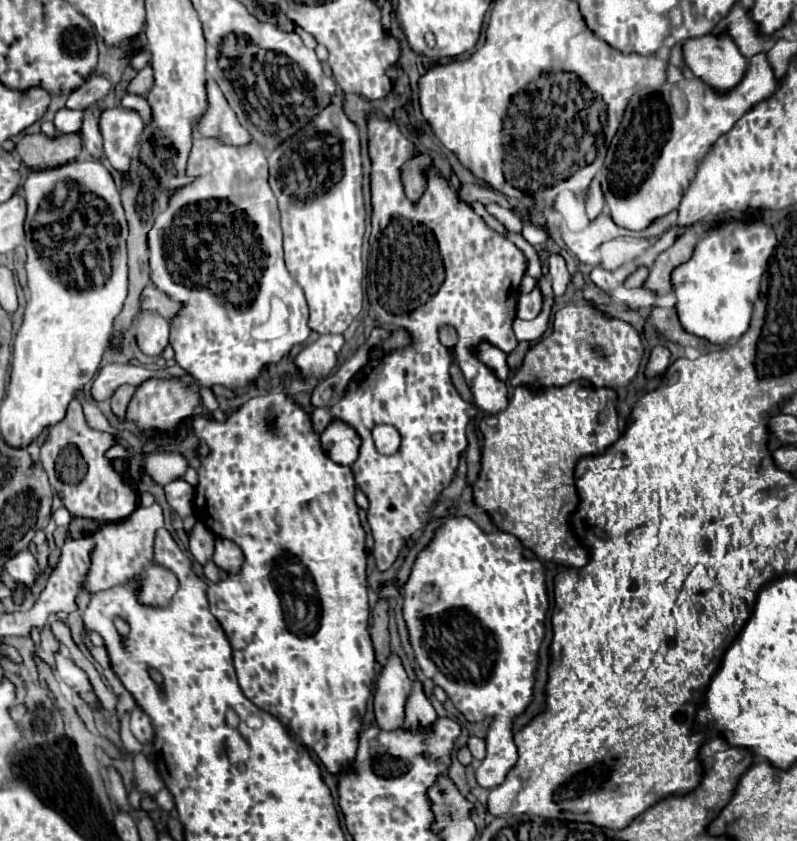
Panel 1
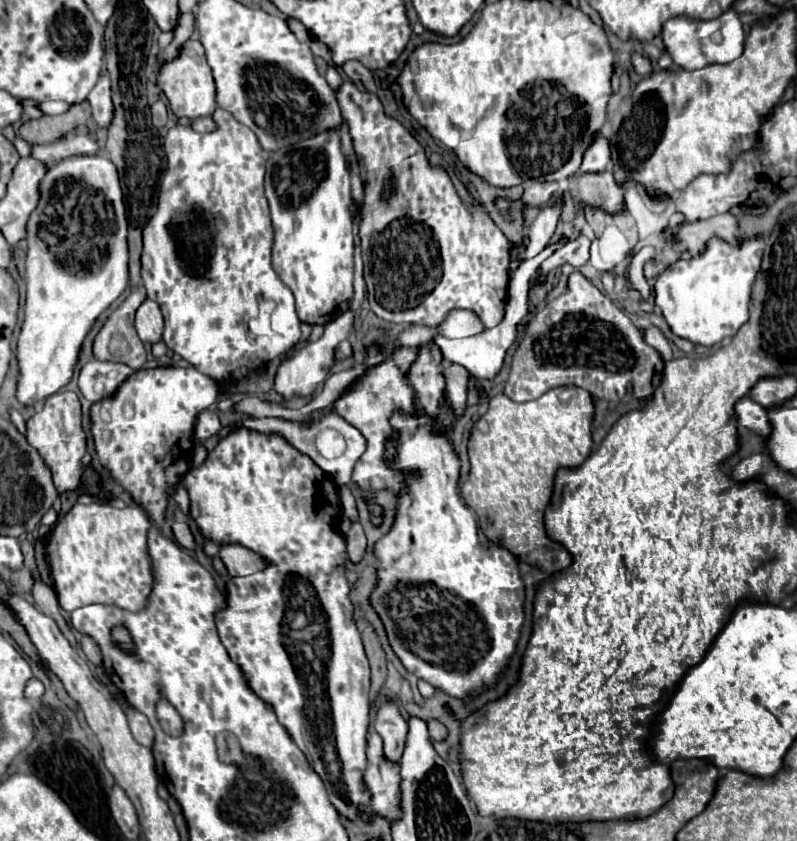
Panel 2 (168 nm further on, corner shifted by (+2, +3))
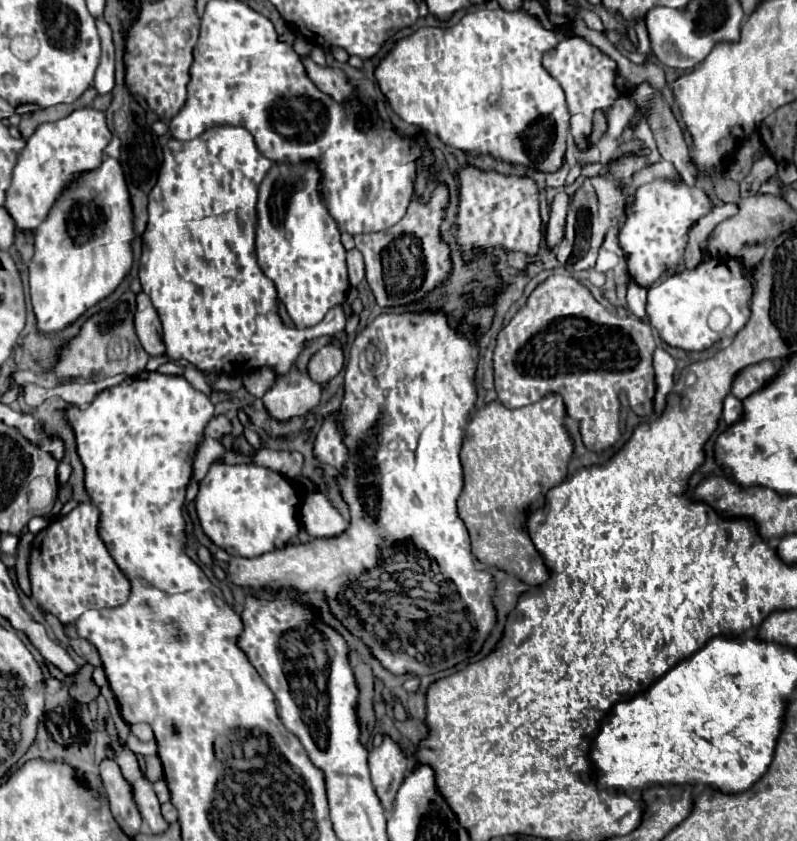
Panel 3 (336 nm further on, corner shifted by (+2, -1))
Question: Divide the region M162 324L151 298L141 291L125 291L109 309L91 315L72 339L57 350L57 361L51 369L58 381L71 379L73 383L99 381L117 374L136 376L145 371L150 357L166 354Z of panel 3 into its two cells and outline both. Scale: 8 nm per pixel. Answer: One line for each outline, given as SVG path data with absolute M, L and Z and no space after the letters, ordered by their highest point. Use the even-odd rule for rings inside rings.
M133 289L125 291L119 301L109 309L91 315L72 339L57 350L57 361L51 369L58 381L71 379L73 383L99 381L117 374L136 376L145 371L149 355L141 346L134 326L136 294Z
M141 291L136 294L136 311L134 326L137 337L149 357L159 357L166 354L163 341L162 324L157 310L153 307L151 298Z

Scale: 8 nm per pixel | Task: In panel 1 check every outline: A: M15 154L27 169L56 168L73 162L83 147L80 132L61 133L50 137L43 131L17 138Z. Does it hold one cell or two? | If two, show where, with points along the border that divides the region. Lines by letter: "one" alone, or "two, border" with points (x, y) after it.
A: one

